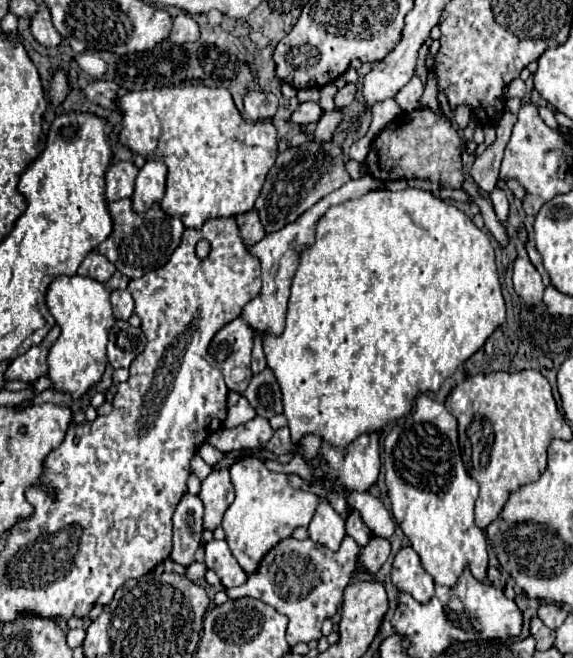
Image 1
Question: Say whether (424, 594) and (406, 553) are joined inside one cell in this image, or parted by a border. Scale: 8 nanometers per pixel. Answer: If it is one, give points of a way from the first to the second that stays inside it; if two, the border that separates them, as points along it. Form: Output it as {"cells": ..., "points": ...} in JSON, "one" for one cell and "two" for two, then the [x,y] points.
{"cells":"one","points":[[406,570]]}

